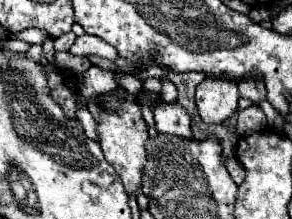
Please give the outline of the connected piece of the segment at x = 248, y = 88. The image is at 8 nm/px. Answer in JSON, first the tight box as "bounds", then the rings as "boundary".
{"bounds":[238,76,266,104],"boundary":[[[248,76],[244,80],[238,80],[238,88],[240,88],[240,96],[252,100],[254,104],[258,104],[260,100],[266,98],[266,88],[264,88],[262,80],[258,80],[258,78]]]}

